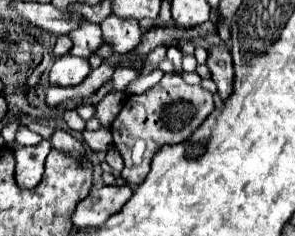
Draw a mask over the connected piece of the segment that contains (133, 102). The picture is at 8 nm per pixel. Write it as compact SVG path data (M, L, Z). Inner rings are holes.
M180 75L164 77L156 87L148 89L146 93L128 97L126 103L124 103L122 111L118 113L118 117L114 119L110 131L114 137L114 147L120 151L122 159L124 159L124 169L120 175L130 185L140 185L146 179L146 175L150 171L150 159L162 145L176 145L176 143L186 141L202 125L202 121L210 115L210 111L214 111L214 95L210 91L206 91L202 85L184 83L184 79ZM170 107L172 107L172 119L164 119L164 115ZM138 139L142 139L146 143L146 149L142 155L142 163L134 165L130 155L132 155L132 147Z

